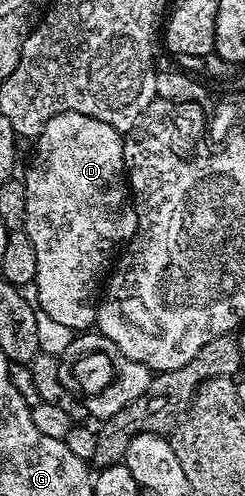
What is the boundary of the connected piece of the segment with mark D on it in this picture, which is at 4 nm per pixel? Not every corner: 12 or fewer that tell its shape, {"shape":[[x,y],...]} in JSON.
{"shape":[[52,116],[24,173],[36,306],[75,332],[138,231],[123,135]]}

